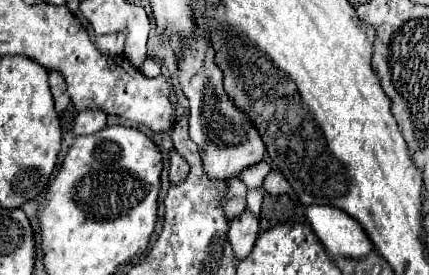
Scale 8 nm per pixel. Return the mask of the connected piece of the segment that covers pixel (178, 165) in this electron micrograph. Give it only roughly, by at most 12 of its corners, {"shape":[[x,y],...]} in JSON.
{"shape":[[171,151],[171,183],[183,181],[189,165],[177,151]]}

